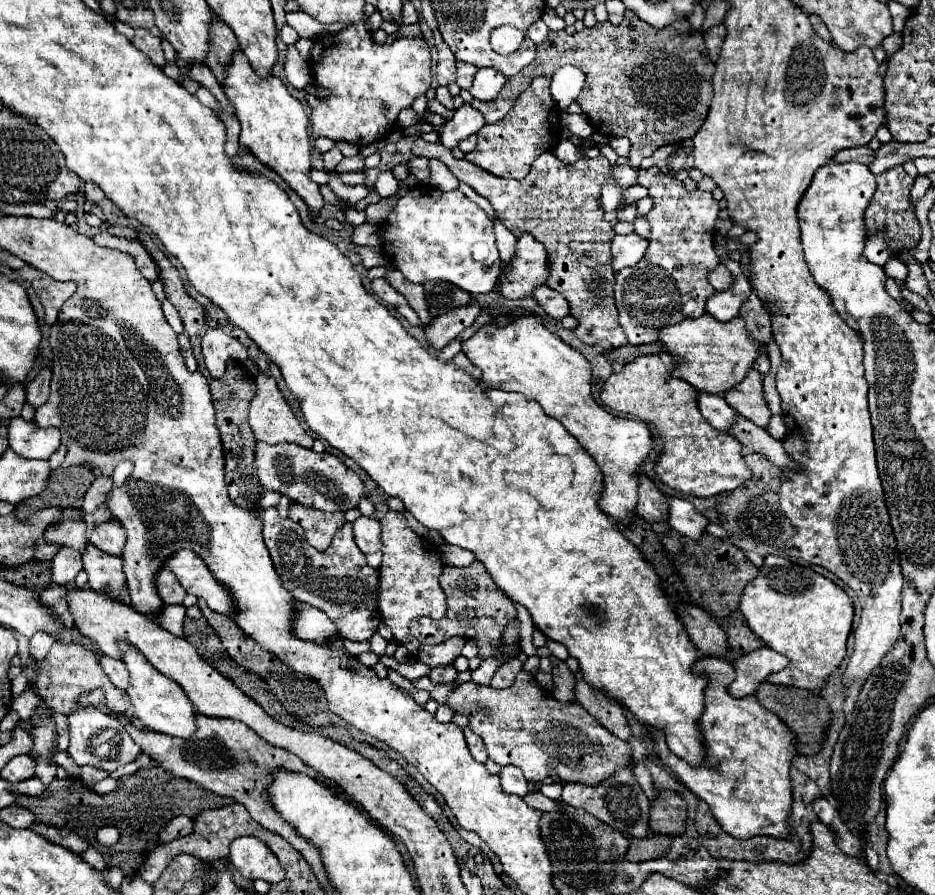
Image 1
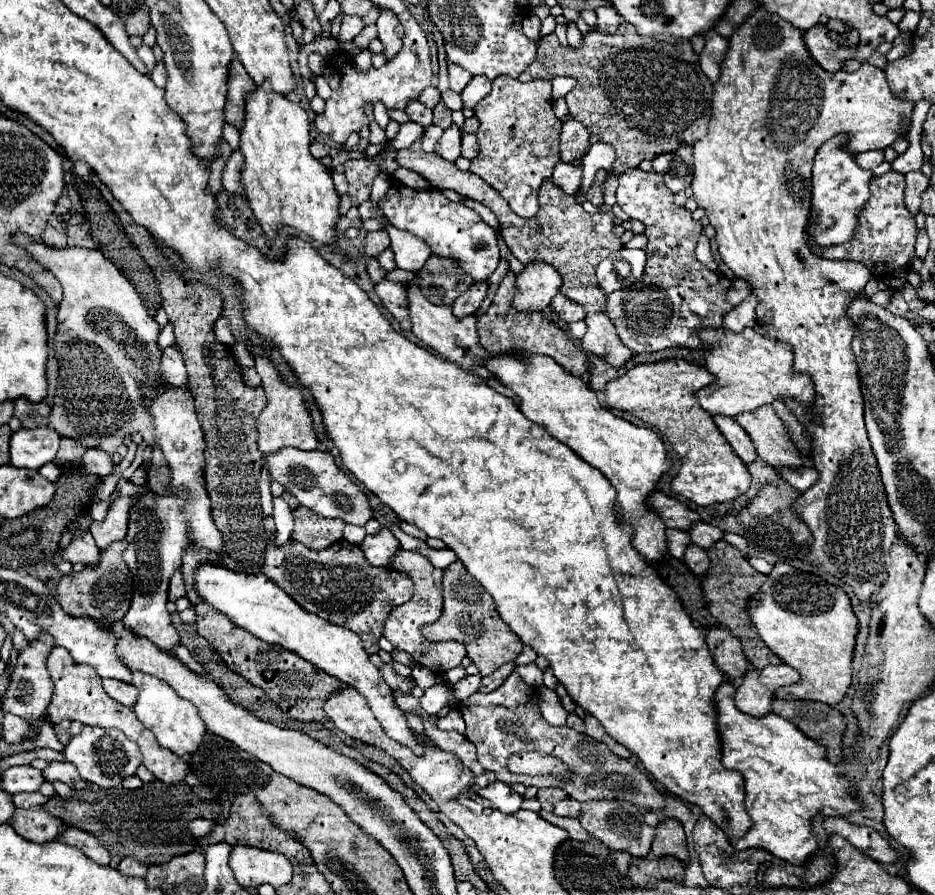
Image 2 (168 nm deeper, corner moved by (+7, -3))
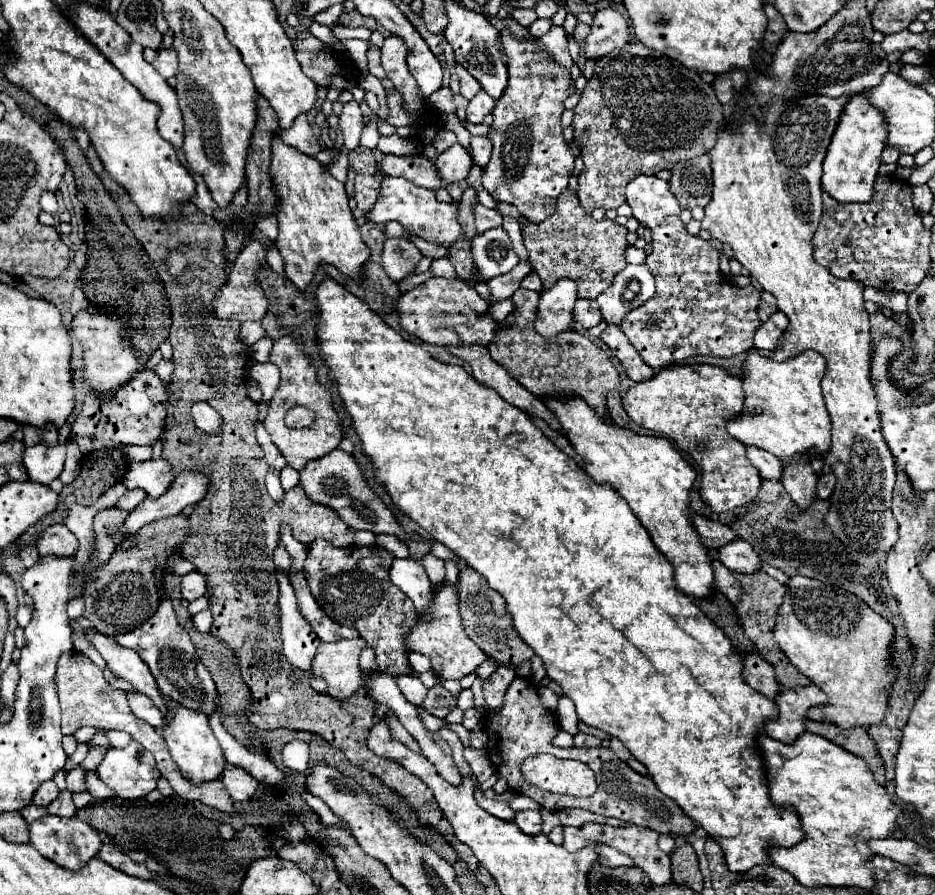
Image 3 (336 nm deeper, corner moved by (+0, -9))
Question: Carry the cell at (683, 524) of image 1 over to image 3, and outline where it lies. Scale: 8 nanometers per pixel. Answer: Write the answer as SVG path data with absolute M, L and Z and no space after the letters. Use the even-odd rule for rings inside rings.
M734 540L718 550L720 562L738 574L754 574L760 570L762 560L754 548L744 540Z

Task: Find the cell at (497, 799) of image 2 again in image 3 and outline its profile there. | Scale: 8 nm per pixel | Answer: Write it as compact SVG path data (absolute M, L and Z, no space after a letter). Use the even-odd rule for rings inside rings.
M540 810L516 812L516 824L524 834L536 836L542 832L542 812Z

